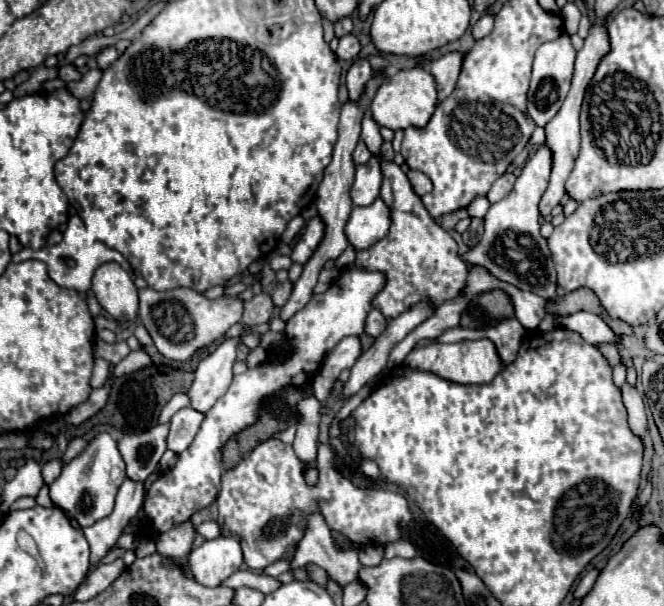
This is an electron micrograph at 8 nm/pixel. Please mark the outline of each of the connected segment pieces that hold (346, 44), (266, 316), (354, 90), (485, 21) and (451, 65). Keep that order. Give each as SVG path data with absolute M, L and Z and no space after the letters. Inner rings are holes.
M347 34L343 38L339 38L339 48L337 48L337 56L341 60L355 60L359 56L361 44L353 34Z
M257 294L253 300L245 302L245 312L243 312L243 324L255 326L255 324L265 324L271 320L273 314L273 302L269 294Z
M357 58L353 66L347 70L347 90L349 90L349 100L359 100L361 92L365 90L367 80L371 78L373 68L369 66L367 58Z
M483 14L483 16L473 24L471 34L473 34L475 40L479 40L479 38L487 36L491 30L493 30L493 16L491 16L491 14Z
M451 52L441 56L439 60L433 60L429 66L429 72L435 78L437 84L437 104L441 104L453 90L461 72L461 64L463 64L463 54L459 52Z

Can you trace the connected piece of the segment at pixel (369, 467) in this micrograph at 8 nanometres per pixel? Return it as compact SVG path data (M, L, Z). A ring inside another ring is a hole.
M364 459L360 469L362 473L372 481L376 481L380 475L380 470L377 463L370 459Z

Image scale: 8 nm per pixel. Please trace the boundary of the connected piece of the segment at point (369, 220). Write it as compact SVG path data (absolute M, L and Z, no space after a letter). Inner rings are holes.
M377 198L371 206L355 206L345 226L345 234L351 246L365 250L387 236L391 226L391 208Z

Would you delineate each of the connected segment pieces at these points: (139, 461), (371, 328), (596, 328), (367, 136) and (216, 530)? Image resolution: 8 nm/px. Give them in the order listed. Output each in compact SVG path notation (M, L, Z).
M169 422L119 440L119 452L127 464L127 476L131 480L145 480L157 468L163 452L167 450L167 434Z
M373 308L373 310L369 312L369 316L367 316L367 322L365 322L365 332L367 332L369 336L377 338L377 336L385 330L385 326L387 326L385 316L383 316L377 308Z
M575 312L571 316L557 318L555 324L579 332L585 342L593 345L610 343L619 346L619 342L621 342L621 336L617 336L599 316L595 316L591 312Z
M365 112L361 138L363 138L363 142L367 144L367 148L369 148L371 152L375 152L375 154L379 152L383 138L381 138L381 134L379 134L379 126L377 126L377 122L371 118L371 112Z
M203 522L203 524L197 528L197 532L199 532L201 536L205 536L207 540L213 540L213 538L217 538L217 536L221 534L221 528L219 528L217 522Z

